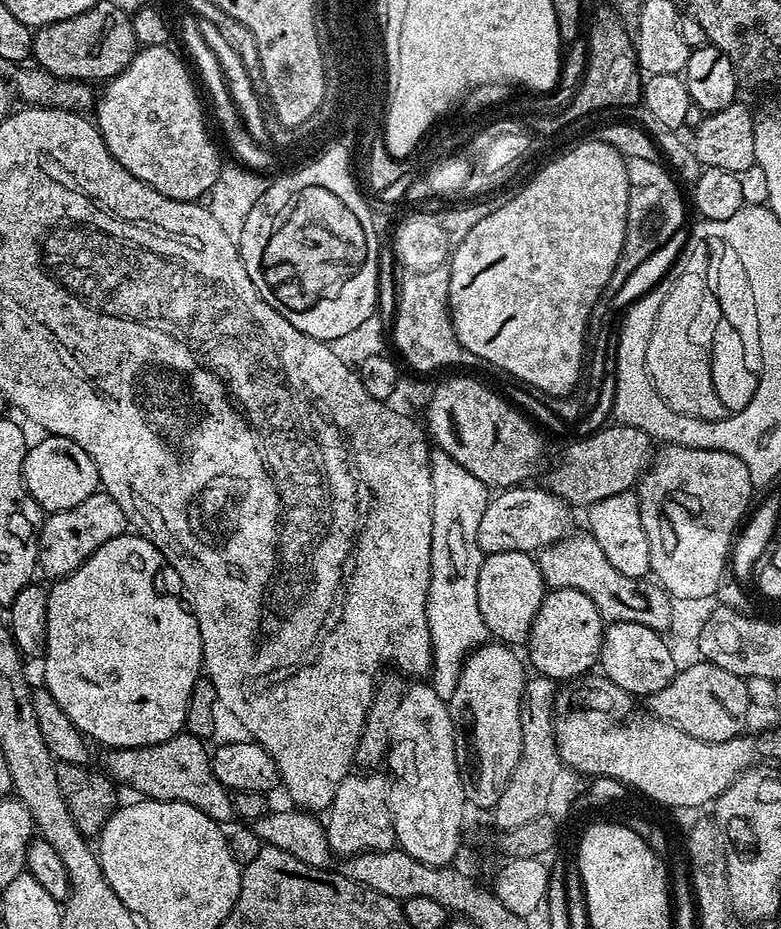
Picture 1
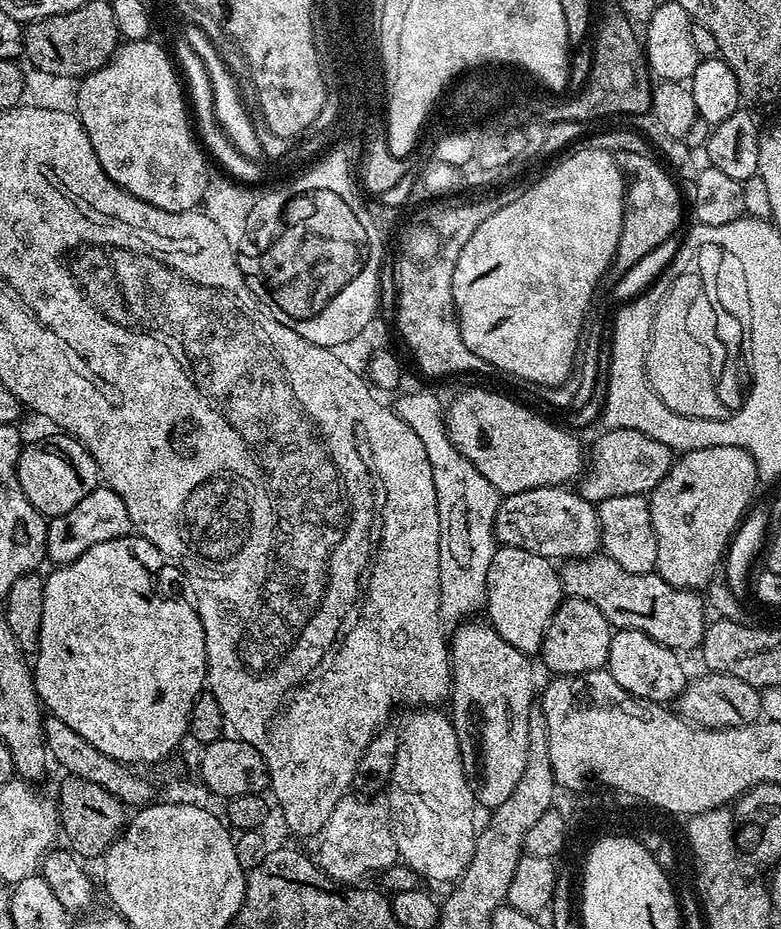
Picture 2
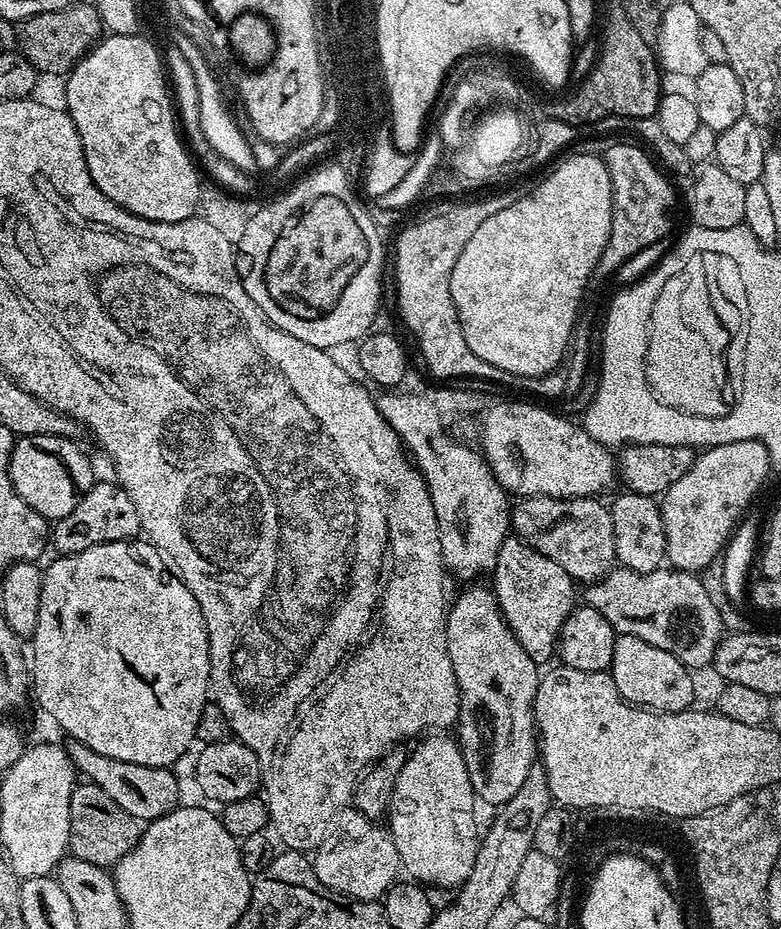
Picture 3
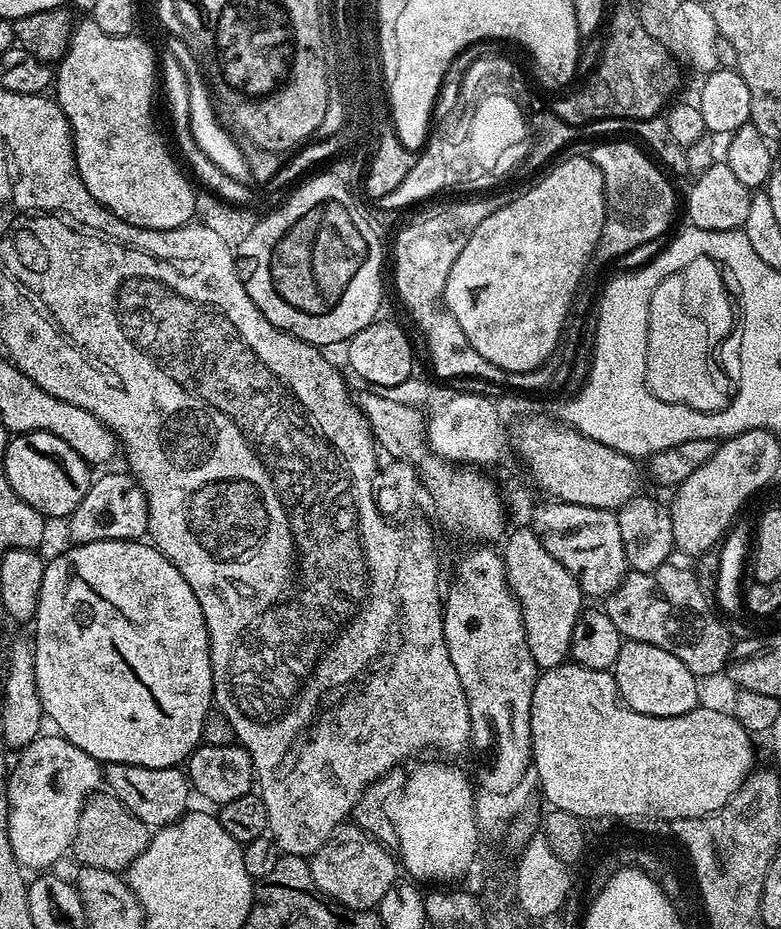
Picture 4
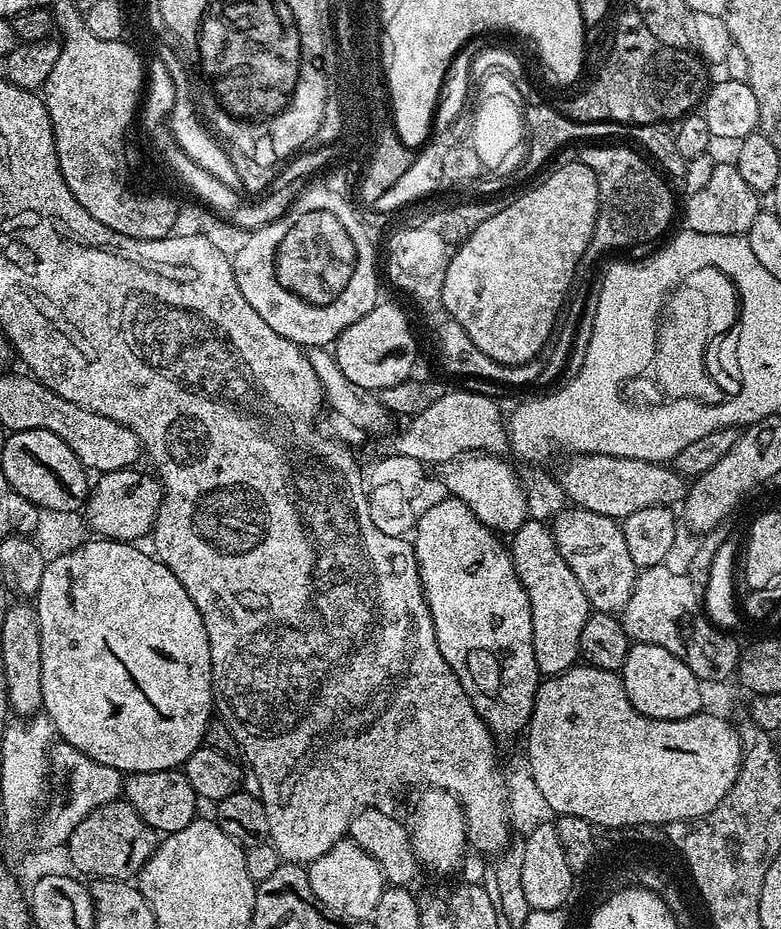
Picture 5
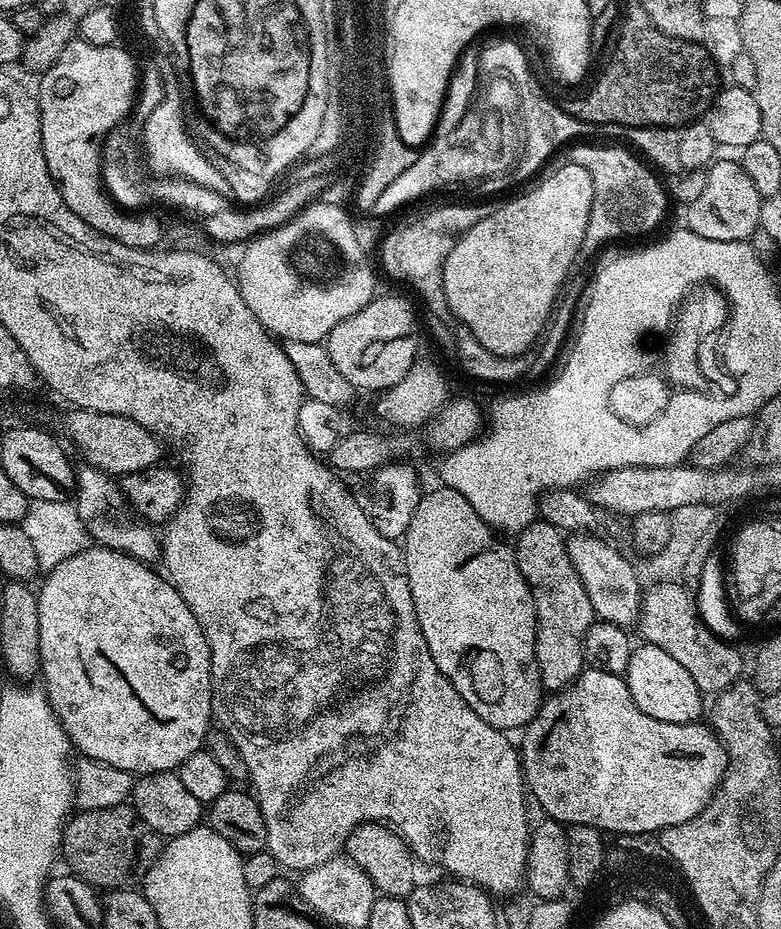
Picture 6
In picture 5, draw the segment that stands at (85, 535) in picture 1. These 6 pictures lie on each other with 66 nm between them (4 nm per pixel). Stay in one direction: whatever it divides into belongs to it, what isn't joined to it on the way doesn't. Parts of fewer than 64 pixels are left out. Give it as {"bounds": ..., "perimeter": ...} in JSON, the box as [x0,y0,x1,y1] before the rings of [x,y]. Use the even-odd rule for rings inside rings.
{"bounds":[82,467,164,542],"perimeter":[[[139,467],[123,468],[105,472],[95,477],[88,499],[82,509],[87,527],[97,537],[106,540],[140,542],[147,537],[156,524],[160,503],[164,501],[164,489],[151,471],[139,472]]]}

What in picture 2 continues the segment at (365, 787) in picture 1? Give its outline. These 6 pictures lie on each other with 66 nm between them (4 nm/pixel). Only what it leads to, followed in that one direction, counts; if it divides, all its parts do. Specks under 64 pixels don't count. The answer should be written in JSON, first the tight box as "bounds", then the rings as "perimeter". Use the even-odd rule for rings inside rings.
{"bounds":[314,794,398,886],"perimeter":[[[360,794],[343,796],[334,806],[326,826],[318,837],[314,859],[332,880],[349,886],[359,885],[375,872],[384,874],[398,860],[395,838],[392,835],[392,815],[383,799],[365,798]]]}

